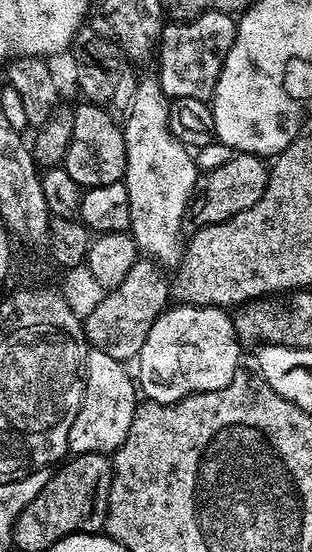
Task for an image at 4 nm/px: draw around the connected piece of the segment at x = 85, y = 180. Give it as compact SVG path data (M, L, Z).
M85 101L82 102L82 107L79 106L74 110L73 116L75 117L75 129L71 133L71 145L67 149L67 157L64 161L64 169L67 173L71 173L72 179L77 182L78 188L81 189L90 189L93 187L99 187L99 186L109 186L109 185L115 185L116 183L122 182L125 178L125 162L127 161L127 153L125 152L125 132L123 130L122 124L120 122L116 123L115 120L112 119L110 112L106 110L104 107L96 107L91 102Z

